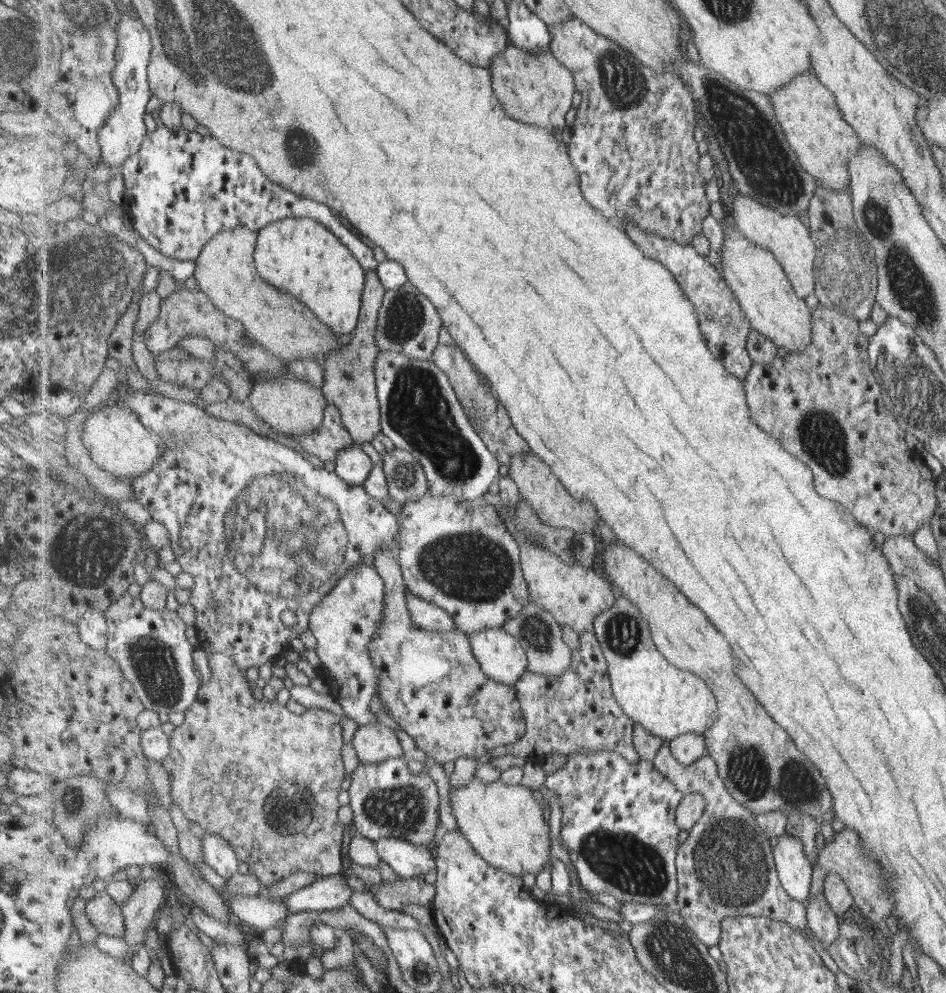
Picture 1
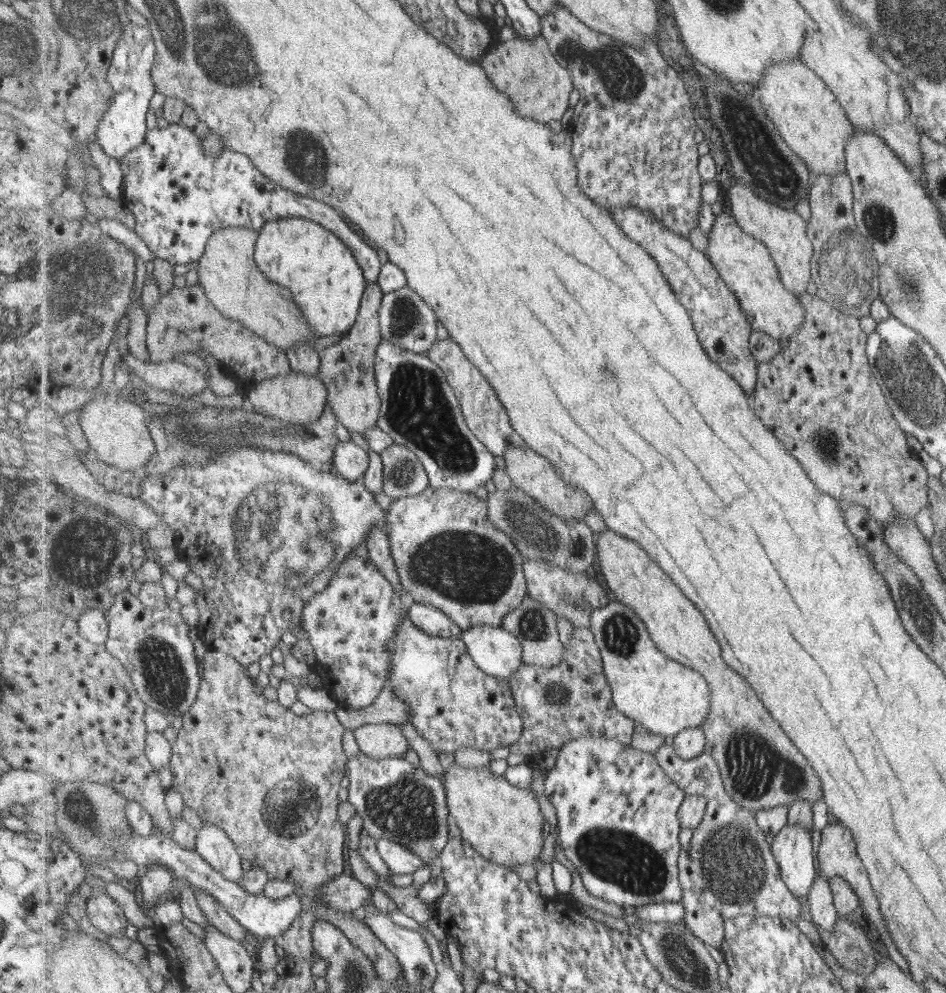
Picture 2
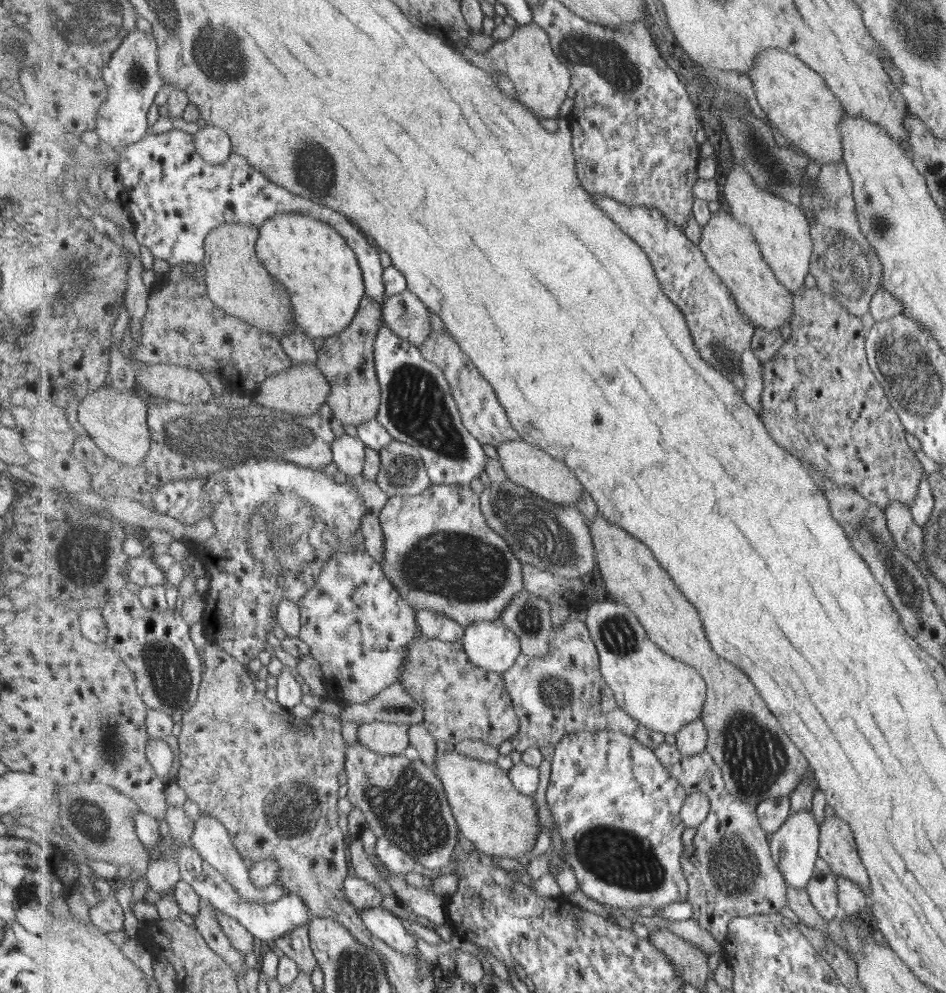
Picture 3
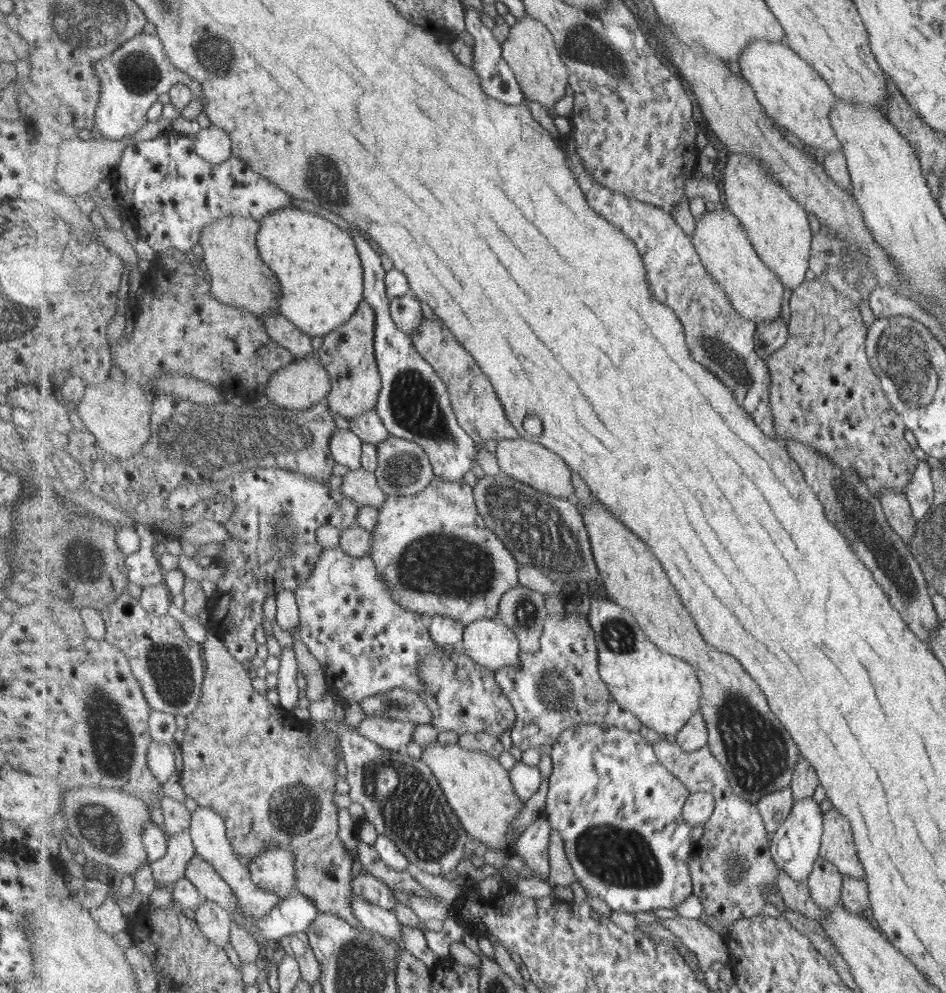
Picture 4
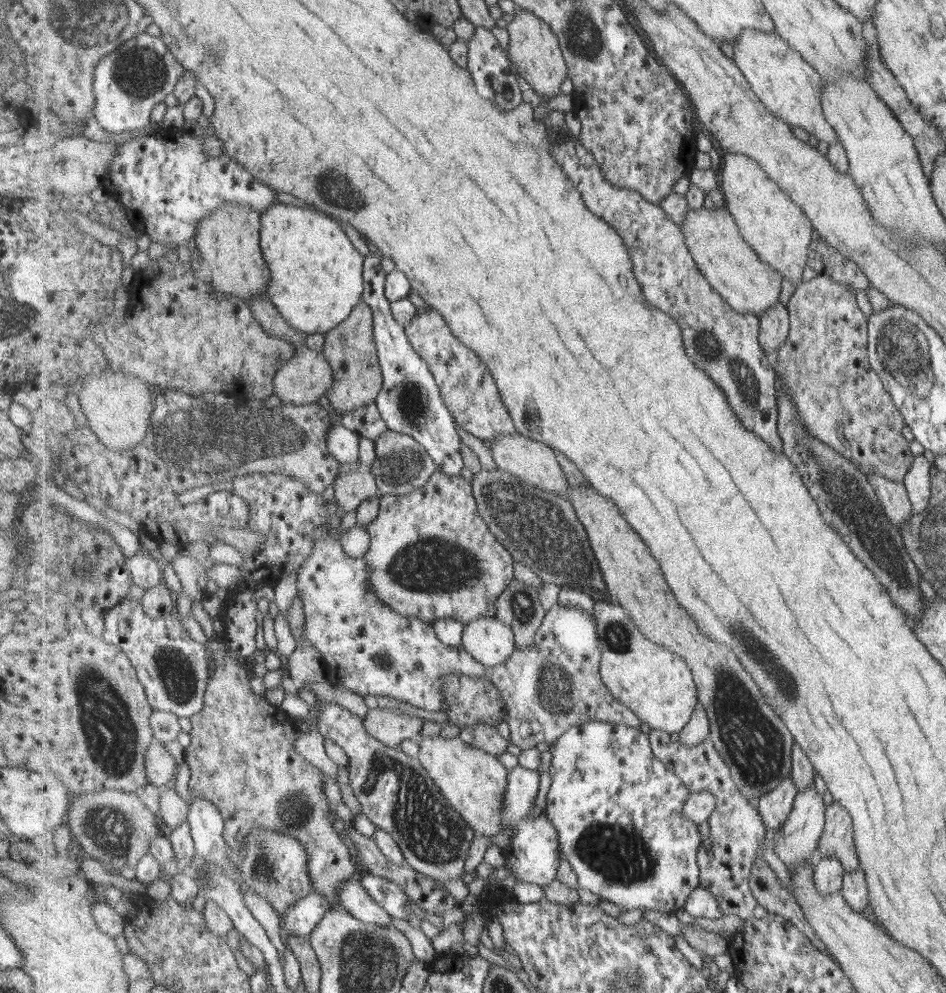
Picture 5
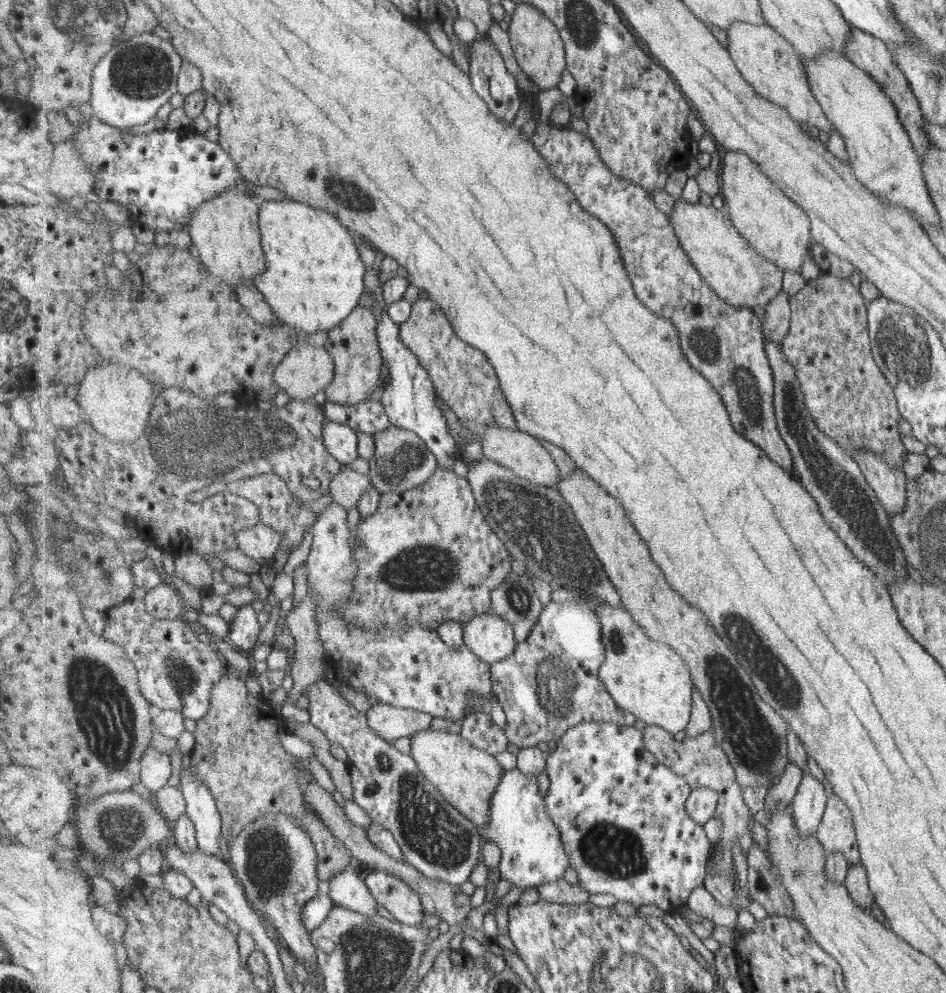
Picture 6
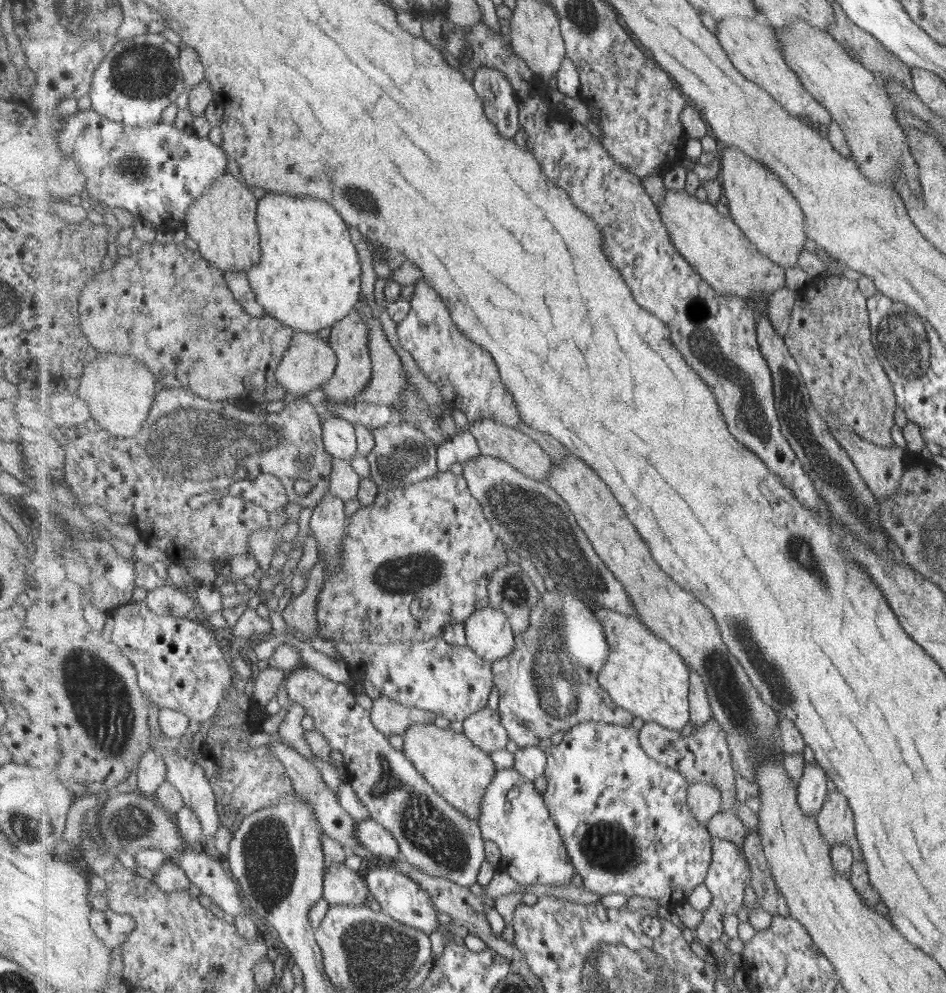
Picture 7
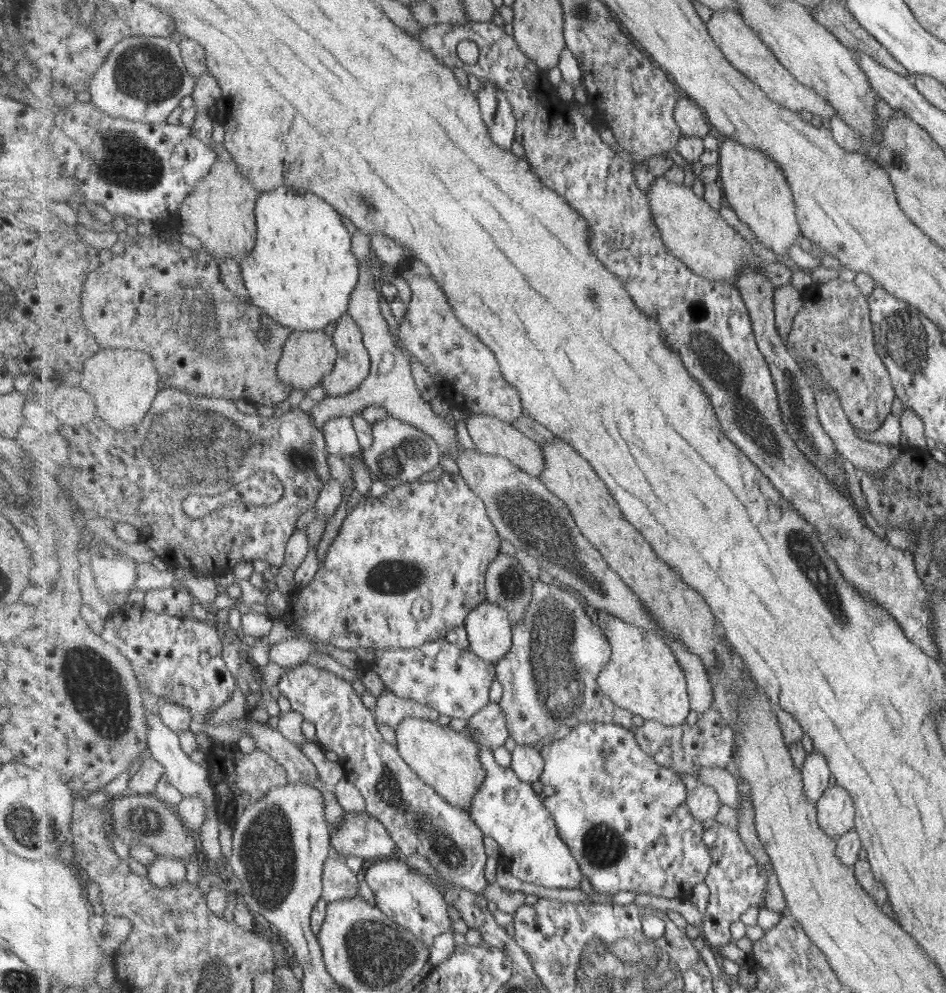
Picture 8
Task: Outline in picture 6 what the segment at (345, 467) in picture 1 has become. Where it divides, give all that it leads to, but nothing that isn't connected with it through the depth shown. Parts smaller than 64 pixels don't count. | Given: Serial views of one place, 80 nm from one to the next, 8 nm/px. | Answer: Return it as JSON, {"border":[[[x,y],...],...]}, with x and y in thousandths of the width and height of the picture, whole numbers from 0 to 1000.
{"border":[[[346,422],[342,447],[346,454],[363,468],[377,463],[381,459],[378,437],[367,427],[359,427]]]}

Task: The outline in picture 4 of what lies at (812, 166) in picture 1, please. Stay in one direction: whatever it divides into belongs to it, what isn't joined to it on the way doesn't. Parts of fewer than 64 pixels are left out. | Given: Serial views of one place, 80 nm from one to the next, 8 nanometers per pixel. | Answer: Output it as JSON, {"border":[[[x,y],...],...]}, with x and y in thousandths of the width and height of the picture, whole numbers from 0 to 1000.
{"border":[[[795,40],[796,44],[789,46],[784,58],[780,60],[783,74],[794,84],[802,103],[809,108],[812,116],[834,135],[839,142],[847,146],[857,146],[862,150],[883,153],[890,149],[890,142],[887,141],[878,123],[877,115],[885,106],[885,97],[878,91],[877,85],[864,73],[848,56],[845,56],[840,49],[823,42],[811,42],[811,40]]]}

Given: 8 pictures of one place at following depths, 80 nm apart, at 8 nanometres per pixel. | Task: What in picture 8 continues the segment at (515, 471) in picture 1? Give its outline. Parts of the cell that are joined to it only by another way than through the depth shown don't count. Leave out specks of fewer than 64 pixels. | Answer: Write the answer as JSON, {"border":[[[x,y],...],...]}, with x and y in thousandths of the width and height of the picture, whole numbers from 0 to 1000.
{"border":[[[519,418],[497,419],[495,435],[506,454],[533,459],[556,476],[570,480],[577,470],[576,453],[539,425]]]}

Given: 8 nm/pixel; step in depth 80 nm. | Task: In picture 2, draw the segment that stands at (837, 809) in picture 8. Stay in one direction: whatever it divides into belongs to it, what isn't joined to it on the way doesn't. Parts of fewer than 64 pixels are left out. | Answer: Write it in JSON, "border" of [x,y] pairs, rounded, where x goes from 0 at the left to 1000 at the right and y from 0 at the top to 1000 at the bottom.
{"border":[[[884,826],[875,829],[868,836],[868,848],[863,866],[866,866],[868,879],[864,877],[864,882],[872,882],[876,886],[882,883],[890,883],[897,888],[900,894],[904,896],[904,900],[910,905],[910,914],[913,918],[913,924],[919,928],[923,939],[931,947],[931,955],[936,956],[942,967],[955,977],[960,979],[960,973],[952,961],[946,955],[943,947],[939,944],[938,936],[933,932],[933,919],[931,919],[931,911],[929,902],[925,899],[925,894],[920,886],[915,873],[912,871],[911,865],[907,862],[907,849],[904,846],[902,837],[892,831],[889,827]]]}

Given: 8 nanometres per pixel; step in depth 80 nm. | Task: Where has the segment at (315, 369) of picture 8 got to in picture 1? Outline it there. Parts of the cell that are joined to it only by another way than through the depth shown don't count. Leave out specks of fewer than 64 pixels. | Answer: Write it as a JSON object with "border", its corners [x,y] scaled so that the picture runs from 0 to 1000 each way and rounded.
{"border":[[[312,377],[290,384],[271,385],[264,404],[274,423],[293,435],[303,435],[303,439],[316,439],[317,442],[337,435],[348,409],[340,391],[320,385]]]}

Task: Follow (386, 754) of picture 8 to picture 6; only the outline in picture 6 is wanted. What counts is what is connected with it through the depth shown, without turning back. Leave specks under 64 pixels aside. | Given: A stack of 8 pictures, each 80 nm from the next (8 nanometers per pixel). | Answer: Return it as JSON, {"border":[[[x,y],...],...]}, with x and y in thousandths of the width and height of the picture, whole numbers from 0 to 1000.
{"border":[[[344,684],[327,690],[320,698],[326,701],[328,707],[326,714],[330,721],[329,727],[338,733],[351,748],[359,749],[366,757],[374,792],[374,806],[391,820],[396,829],[416,838],[416,843],[425,852],[427,867],[453,884],[465,885],[479,891],[496,888],[500,874],[506,870],[510,861],[506,832],[498,828],[464,798],[464,795],[447,779],[438,762],[425,759],[415,748],[401,741],[401,738],[391,732],[389,718],[371,711],[356,691]]]}

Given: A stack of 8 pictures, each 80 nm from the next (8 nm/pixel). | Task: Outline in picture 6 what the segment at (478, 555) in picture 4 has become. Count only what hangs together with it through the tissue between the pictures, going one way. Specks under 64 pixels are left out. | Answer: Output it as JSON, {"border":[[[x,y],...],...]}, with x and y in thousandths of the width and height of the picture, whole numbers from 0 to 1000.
{"border":[[[464,471],[445,490],[431,493],[416,492],[411,496],[405,495],[403,498],[403,506],[399,516],[396,516],[394,520],[381,523],[376,529],[376,539],[374,541],[376,541],[376,544],[383,546],[373,553],[374,561],[378,569],[378,579],[374,582],[374,595],[370,603],[357,614],[357,618],[362,618],[364,624],[370,626],[370,628],[376,628],[376,630],[391,630],[395,632],[395,634],[400,634],[402,630],[425,632],[426,634],[446,630],[447,632],[452,632],[452,634],[463,635],[465,630],[473,625],[495,627],[504,619],[520,616],[522,592],[527,591],[540,578],[542,560],[526,537],[515,527],[514,521],[511,519],[510,513],[506,511],[501,501],[501,494],[495,480],[485,479],[485,477],[481,477],[481,475],[475,472]]]}

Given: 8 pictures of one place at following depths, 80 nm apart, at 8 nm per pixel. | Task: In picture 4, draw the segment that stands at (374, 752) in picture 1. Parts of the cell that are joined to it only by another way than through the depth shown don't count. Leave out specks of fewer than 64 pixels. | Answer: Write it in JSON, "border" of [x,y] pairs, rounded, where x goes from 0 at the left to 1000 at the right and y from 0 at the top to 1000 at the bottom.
{"border":[[[388,720],[378,733],[384,741],[396,746],[401,751],[414,756],[424,756],[437,745],[441,729],[411,722]]]}

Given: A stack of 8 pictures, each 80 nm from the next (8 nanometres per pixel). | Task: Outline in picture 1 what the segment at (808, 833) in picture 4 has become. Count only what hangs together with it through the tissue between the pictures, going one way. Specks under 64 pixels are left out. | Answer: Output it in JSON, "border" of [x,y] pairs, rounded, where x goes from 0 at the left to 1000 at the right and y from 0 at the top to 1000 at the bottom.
{"border":[[[830,839],[818,853],[818,864],[830,898],[836,904],[853,910],[857,900],[859,870],[853,866],[849,847],[841,842]]]}

